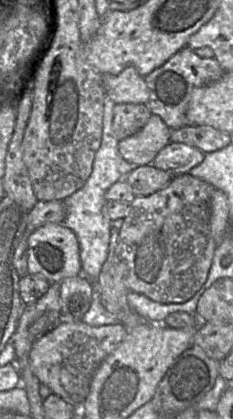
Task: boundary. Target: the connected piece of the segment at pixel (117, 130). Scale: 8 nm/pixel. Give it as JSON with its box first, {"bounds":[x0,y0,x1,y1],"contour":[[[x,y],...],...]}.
{"bounds":[113,103,152,141],"contour":[[[119,103],[113,109],[113,135],[119,141],[142,129],[152,113],[147,104]]]}

